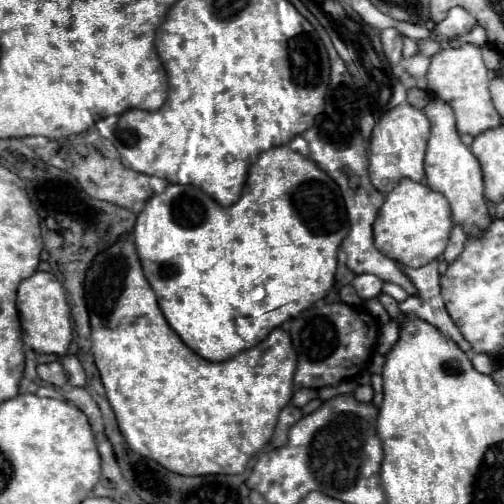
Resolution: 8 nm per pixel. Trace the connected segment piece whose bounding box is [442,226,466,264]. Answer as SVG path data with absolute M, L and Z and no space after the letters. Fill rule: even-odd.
M454 226L452 228L452 234L450 234L450 242L448 242L448 248L444 250L442 254L442 260L452 264L452 260L456 260L456 256L460 256L460 252L464 250L464 244L466 244L466 234L460 226Z

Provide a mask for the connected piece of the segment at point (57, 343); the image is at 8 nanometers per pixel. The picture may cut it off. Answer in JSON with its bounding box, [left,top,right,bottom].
[16,270,72,356]

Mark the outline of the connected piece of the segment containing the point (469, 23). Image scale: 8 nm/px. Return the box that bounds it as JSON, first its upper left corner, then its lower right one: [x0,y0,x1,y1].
[430,8,476,42]

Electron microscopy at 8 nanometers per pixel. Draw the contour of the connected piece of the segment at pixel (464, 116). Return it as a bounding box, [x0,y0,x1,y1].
[426,44,502,136]

